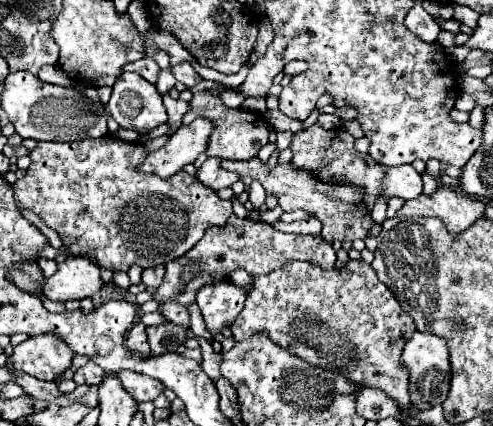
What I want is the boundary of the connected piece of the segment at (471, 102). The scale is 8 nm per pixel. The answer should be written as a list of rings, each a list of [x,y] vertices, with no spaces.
[[[460,93],[456,98],[454,108],[464,112],[471,112],[475,106],[475,100],[470,95],[466,93]]]

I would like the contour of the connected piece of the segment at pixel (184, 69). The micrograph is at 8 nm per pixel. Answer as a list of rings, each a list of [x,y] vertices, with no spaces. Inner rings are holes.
[[[182,62],[182,64],[176,64],[174,66],[174,76],[178,82],[186,84],[186,88],[194,88],[198,82],[200,82],[200,76],[194,72],[194,68],[188,64],[188,62]]]

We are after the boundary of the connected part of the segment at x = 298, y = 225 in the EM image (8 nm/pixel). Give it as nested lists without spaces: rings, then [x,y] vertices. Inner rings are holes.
[[[317,218],[295,221],[292,223],[286,223],[281,220],[278,220],[272,223],[272,226],[276,230],[294,234],[318,235],[320,234],[322,229],[322,224]]]

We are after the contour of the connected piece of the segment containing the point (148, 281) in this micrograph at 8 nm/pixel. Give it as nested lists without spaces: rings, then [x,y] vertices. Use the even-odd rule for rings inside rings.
[[[162,266],[144,268],[142,270],[142,284],[146,288],[158,288],[158,284],[162,284],[162,276],[164,276],[164,268]]]

